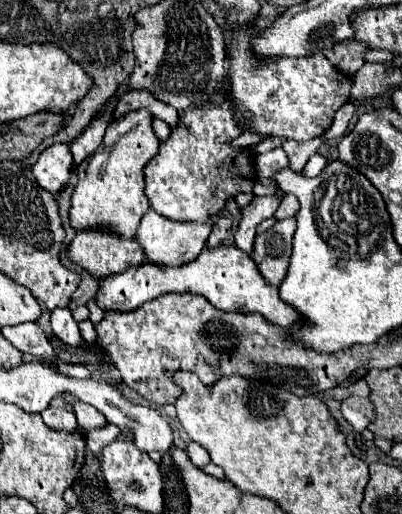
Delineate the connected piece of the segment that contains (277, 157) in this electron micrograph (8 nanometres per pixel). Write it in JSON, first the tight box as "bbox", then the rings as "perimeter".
{"bbox":[255,148,289,178],"perimeter":[[[275,148],[267,154],[261,154],[255,160],[255,168],[257,168],[259,178],[273,178],[273,174],[277,174],[279,170],[283,170],[287,166],[289,166],[287,154],[281,148]]]}

